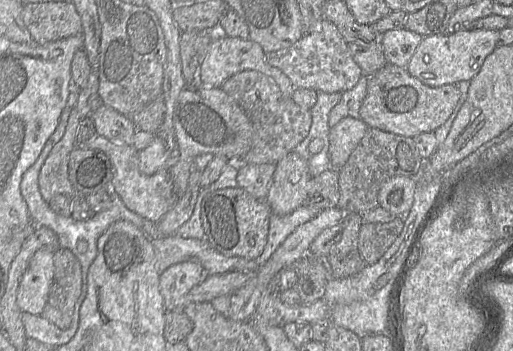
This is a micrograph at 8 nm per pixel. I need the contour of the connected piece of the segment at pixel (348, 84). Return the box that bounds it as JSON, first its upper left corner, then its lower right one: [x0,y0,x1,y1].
[265,18,363,93]

